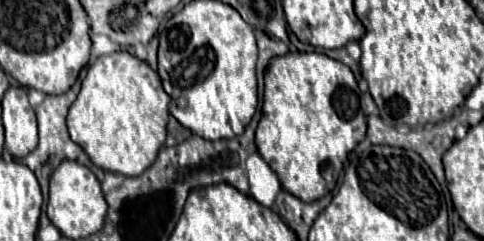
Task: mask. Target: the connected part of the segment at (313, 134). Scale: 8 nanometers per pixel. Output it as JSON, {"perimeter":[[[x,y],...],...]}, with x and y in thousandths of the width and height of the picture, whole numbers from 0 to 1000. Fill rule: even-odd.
{"perimeter":[[[651,212],[597,216],[556,253],[527,602],[539,651],[572,718],[589,793],[634,842],[663,826],[694,772],[709,676],[733,602],[754,577],[756,544],[756,481],[742,444],[738,336],[717,270]],[[671,668],[688,689],[678,680],[674,697]],[[663,722],[688,747],[667,747]]]}

